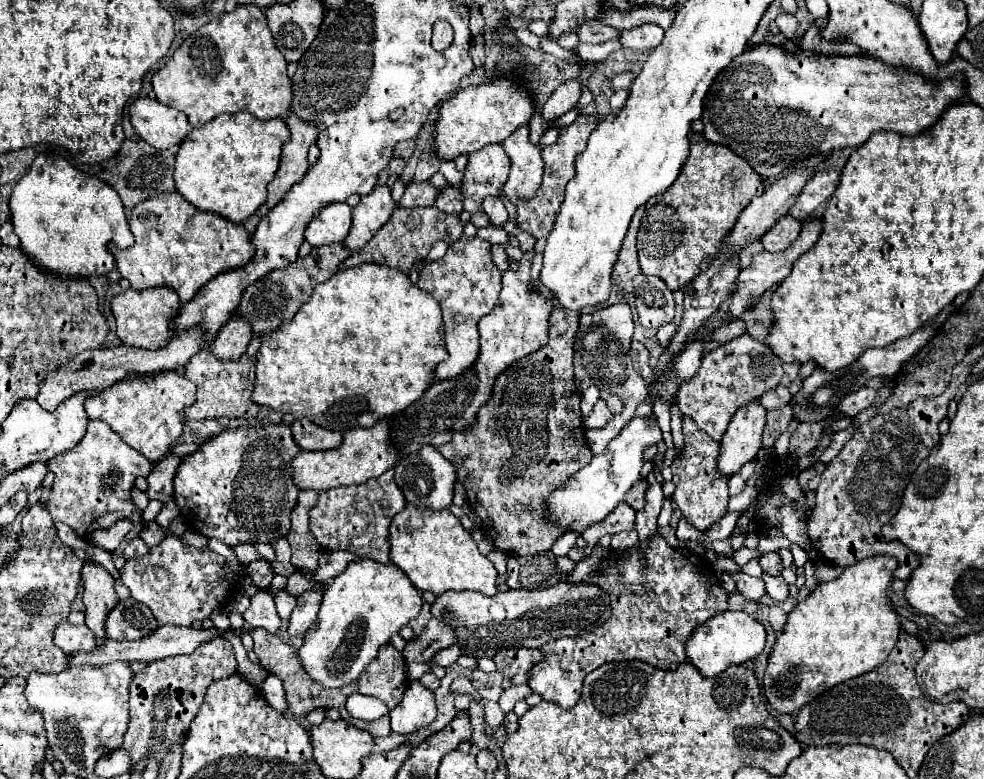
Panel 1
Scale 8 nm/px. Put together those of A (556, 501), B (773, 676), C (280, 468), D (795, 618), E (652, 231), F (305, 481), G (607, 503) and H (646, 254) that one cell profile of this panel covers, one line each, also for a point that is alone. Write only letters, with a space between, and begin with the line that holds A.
A G
B D
C
E H
F

